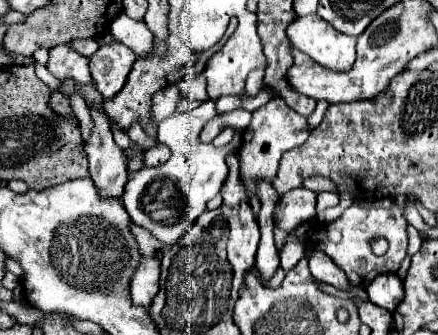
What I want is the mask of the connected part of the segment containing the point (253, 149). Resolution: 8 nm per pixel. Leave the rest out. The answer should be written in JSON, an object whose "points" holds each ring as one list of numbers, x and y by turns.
{"points":[[272,98,266,106,252,112,252,122,244,130,242,136,242,148,240,148,240,180,246,188,246,196,258,196,258,182,272,184,280,158,286,150,292,150,300,144,304,144,310,136,308,120,300,116,296,110,292,110,282,98]]}

